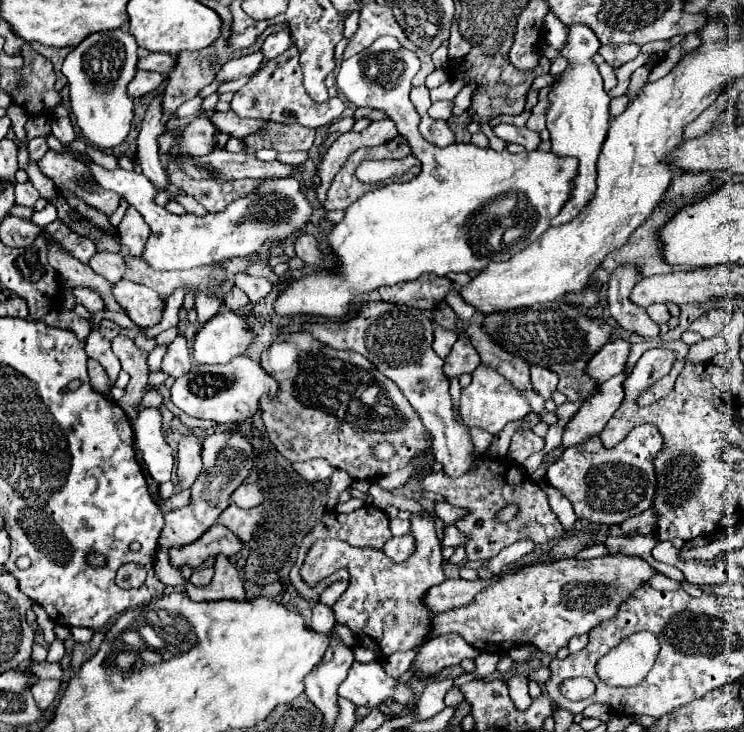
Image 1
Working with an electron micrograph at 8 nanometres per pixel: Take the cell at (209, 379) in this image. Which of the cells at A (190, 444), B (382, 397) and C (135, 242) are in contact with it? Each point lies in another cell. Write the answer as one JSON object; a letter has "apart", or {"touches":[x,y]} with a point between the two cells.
{"A":"apart","B":{"touches":[274,379]},"C":"apart"}

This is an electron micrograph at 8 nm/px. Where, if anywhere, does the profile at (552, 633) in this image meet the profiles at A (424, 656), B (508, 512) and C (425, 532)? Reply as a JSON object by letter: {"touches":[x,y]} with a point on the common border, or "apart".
{"A":{"touches":[456,634]},"B":"apart","C":{"touches":[429,628]}}

